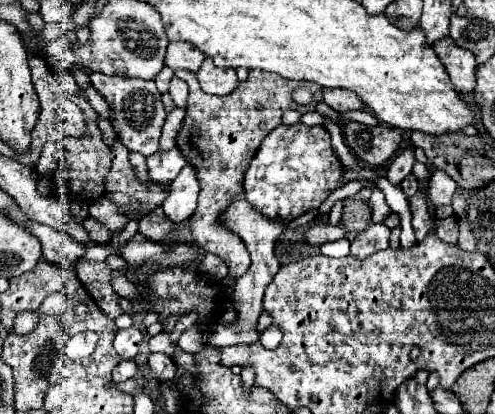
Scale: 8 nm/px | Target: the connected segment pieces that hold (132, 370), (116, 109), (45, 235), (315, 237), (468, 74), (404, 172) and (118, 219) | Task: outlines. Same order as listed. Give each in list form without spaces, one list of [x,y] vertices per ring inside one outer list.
[[[122,360],[114,370],[112,370],[112,380],[114,382],[124,382],[128,378],[134,378],[136,376],[136,362],[134,360]]]
[[[94,72],[90,76],[94,82],[96,92],[106,100],[112,116],[112,128],[120,136],[120,142],[128,150],[136,150],[144,156],[152,156],[158,152],[158,140],[162,134],[162,124],[166,120],[166,110],[160,100],[160,92],[152,80],[138,80],[138,78],[122,78],[122,76],[106,76]]]
[[[18,224],[20,228],[24,228],[26,232],[34,234],[40,242],[42,242],[42,252],[44,252],[44,260],[52,262],[52,264],[74,264],[78,258],[82,258],[82,254],[88,250],[88,246],[82,246],[78,242],[74,242],[68,234],[58,232],[50,226],[42,226],[42,224]]]
[[[316,224],[306,232],[306,240],[312,246],[322,246],[324,242],[334,242],[342,238],[342,228],[330,224]]]
[[[442,38],[438,44],[434,44],[434,52],[440,58],[442,66],[446,68],[454,90],[458,94],[470,94],[476,88],[476,78],[474,78],[474,68],[476,60],[470,56],[470,52],[458,48],[452,38]]]
[[[404,150],[396,158],[392,158],[390,168],[388,168],[388,180],[390,180],[390,184],[400,186],[402,180],[412,172],[412,162],[414,162],[414,152],[412,150]]]
[[[98,198],[92,206],[90,206],[90,216],[96,218],[100,224],[104,224],[110,232],[116,232],[116,230],[122,230],[126,226],[126,214],[120,214],[116,212],[114,208],[114,202],[108,202],[108,198]]]

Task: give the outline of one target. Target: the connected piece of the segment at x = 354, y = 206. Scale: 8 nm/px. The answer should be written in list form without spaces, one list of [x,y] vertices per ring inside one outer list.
[[[350,196],[346,198],[346,204],[342,206],[342,220],[340,226],[344,228],[344,238],[348,238],[352,232],[362,232],[372,224],[372,208],[366,200]]]

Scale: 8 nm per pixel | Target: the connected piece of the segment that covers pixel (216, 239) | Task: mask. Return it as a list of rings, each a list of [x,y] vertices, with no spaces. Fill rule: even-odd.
[[[176,70],[176,76],[190,86],[190,94],[186,100],[186,118],[178,134],[178,146],[182,154],[186,156],[186,160],[198,170],[198,180],[200,180],[198,210],[190,218],[192,236],[198,248],[222,258],[222,262],[226,262],[228,266],[228,278],[236,280],[250,268],[250,254],[246,252],[246,246],[242,244],[242,240],[238,240],[236,234],[228,232],[220,224],[220,212],[228,206],[234,194],[242,192],[244,172],[254,152],[260,148],[262,140],[278,124],[282,124],[280,120],[282,112],[286,110],[300,112],[306,108],[316,110],[316,106],[322,102],[322,88],[318,88],[318,84],[286,80],[282,76],[274,76],[272,72],[250,70],[248,80],[240,82],[234,92],[226,96],[212,96],[202,92],[194,72]],[[298,86],[310,86],[310,90],[314,92],[312,104],[298,106],[292,100],[292,90],[296,90]]]

